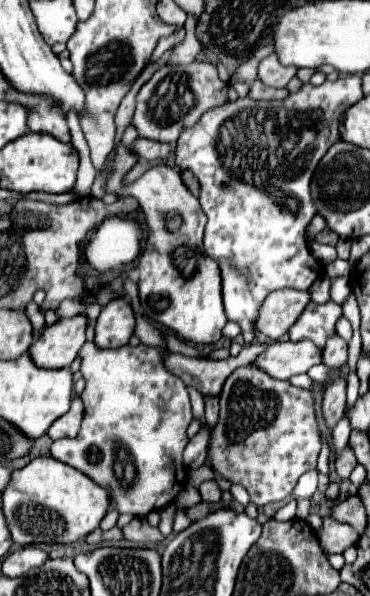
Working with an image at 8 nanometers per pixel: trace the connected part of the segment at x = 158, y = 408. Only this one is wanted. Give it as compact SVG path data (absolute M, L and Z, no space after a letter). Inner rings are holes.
M86 342L78 352L82 358L80 372L86 378L86 388L80 396L84 402L82 428L74 440L62 438L50 448L50 454L56 460L74 466L110 490L112 508L120 514L148 516L152 510L160 510L170 504L184 484L186 470L182 466L182 452L188 444L186 428L194 416L184 382L164 366L166 354L168 350L164 346L154 348L140 344L136 348L122 346L114 350L98 350L92 342Z

